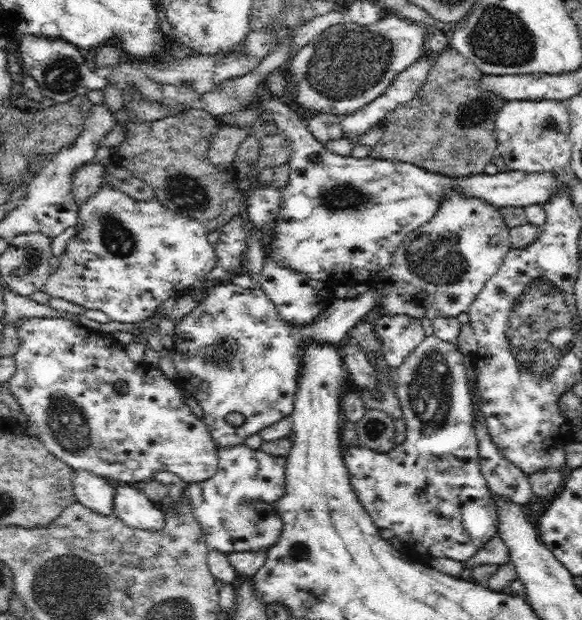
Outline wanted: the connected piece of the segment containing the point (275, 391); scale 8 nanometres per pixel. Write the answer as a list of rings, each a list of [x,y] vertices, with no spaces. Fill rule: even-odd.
[[[229,280],[217,282],[207,286],[203,292],[202,302],[197,305],[189,315],[175,324],[173,337],[173,364],[175,365],[177,382],[187,393],[200,403],[203,409],[203,420],[212,434],[216,446],[230,448],[243,445],[246,437],[258,434],[274,422],[283,417],[290,416],[294,409],[295,395],[298,389],[299,379],[303,369],[303,347],[311,341],[326,342],[326,344],[342,344],[348,337],[350,329],[364,316],[378,308],[383,303],[383,295],[380,290],[369,287],[362,295],[355,299],[337,299],[323,313],[310,321],[308,325],[292,325],[286,323],[280,316],[276,305],[264,293],[262,288],[242,288],[232,284]],[[228,413],[242,413],[245,419],[238,426],[233,426],[225,417]]]

